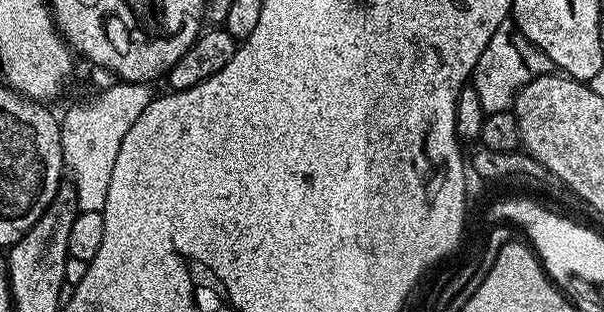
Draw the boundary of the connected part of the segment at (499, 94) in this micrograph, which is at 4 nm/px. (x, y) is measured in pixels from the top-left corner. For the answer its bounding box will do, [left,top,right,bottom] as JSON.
[472,27,551,114]

